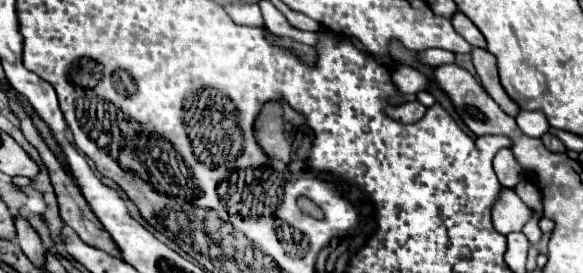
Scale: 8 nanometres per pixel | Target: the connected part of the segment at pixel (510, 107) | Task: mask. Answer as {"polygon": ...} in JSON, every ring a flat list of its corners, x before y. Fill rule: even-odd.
{"polygon":[[473,48,471,52,473,56,473,66,479,74,479,80,481,80,481,86,493,96,493,100,501,106,503,112,507,112,509,116,517,116,519,114,519,108,517,104,507,98,501,82,499,82,499,76,497,76,497,62,493,58,493,54,489,54,487,50,483,48]]}

